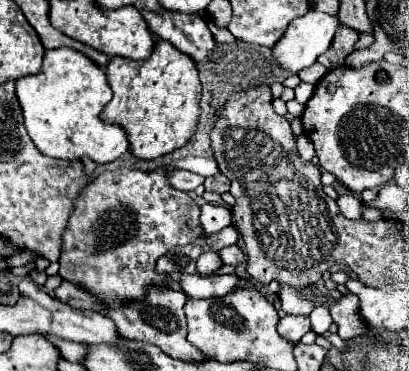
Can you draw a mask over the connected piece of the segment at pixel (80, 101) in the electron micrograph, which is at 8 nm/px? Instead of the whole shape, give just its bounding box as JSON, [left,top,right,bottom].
[16,47,128,165]

